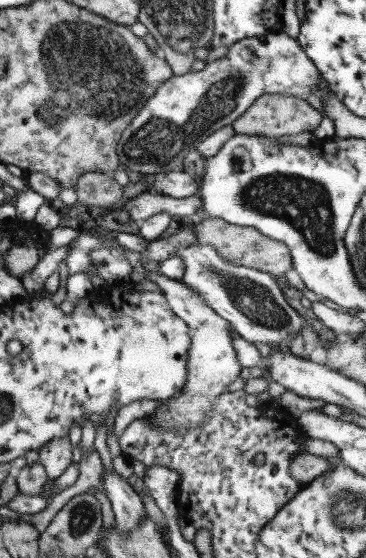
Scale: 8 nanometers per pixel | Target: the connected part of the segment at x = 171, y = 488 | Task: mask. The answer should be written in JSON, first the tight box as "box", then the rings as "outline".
{"box":[143,466,180,523],"outline":[[[150,466],[143,470],[143,484],[167,523],[175,522],[178,514],[175,499],[179,477],[180,474],[175,469],[164,466]]]}

